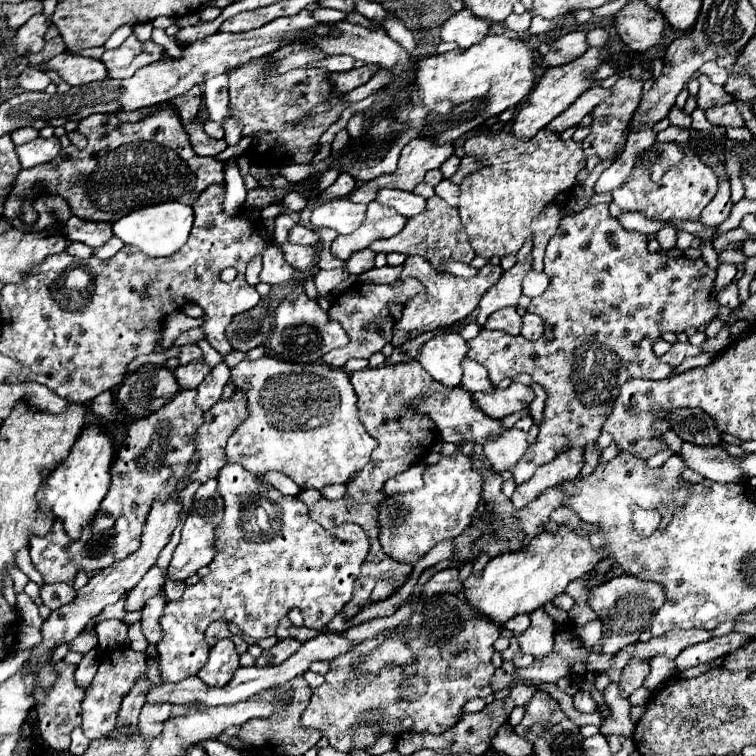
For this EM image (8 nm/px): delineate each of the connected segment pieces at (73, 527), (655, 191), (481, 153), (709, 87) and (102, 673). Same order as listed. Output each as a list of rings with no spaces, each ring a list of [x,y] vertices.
[[[87,427],[71,447],[69,457],[49,473],[43,487],[37,491],[39,511],[51,511],[57,519],[61,519],[65,533],[71,539],[79,539],[83,529],[89,527],[91,519],[95,517],[95,511],[99,509],[103,497],[109,491],[111,461],[113,461],[111,437],[101,433],[97,427]]]
[[[689,149],[683,163],[679,167],[671,167],[659,183],[653,183],[650,175],[647,163],[636,164],[625,185],[613,191],[613,203],[619,205],[621,211],[639,211],[655,221],[697,221],[719,187],[717,175],[707,165],[701,165]]]
[[[543,129],[537,131],[531,139],[519,139],[513,131],[497,131],[497,133],[481,133],[467,137],[463,143],[465,153],[475,155],[485,163],[485,167],[469,177],[463,179],[461,195],[459,195],[459,217],[465,225],[465,231],[469,235],[471,247],[475,249],[475,255],[491,259],[491,257],[507,257],[511,253],[517,253],[527,239],[533,239],[533,269],[543,271],[543,253],[547,249],[547,243],[551,235],[555,233],[559,221],[563,219],[563,209],[569,203],[575,181],[581,169],[585,169],[585,153],[583,143],[569,139],[563,141],[559,133]]]
[[[699,75],[697,79],[701,83],[701,89],[697,95],[697,107],[699,109],[709,109],[709,107],[717,107],[717,105],[725,105],[725,103],[733,101],[733,95],[727,93],[721,85],[711,83],[707,75]]]
[[[115,649],[109,652],[108,657],[110,661],[107,661],[107,659],[101,660],[97,675],[91,681],[91,685],[87,687],[87,693],[85,693],[85,699],[83,699],[83,725],[81,727],[83,727],[83,731],[89,739],[109,735],[109,731],[117,723],[117,715],[119,715],[119,707],[121,707],[123,697],[129,693],[131,685],[139,677],[139,673],[141,675],[145,673],[147,657],[145,652],[135,653],[131,649]]]

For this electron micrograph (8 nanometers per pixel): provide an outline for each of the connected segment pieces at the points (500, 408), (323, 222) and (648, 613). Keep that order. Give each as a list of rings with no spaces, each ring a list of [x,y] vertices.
[[[511,383],[507,389],[493,387],[491,393],[473,391],[471,395],[475,397],[477,405],[493,419],[503,419],[515,411],[521,411],[525,405],[529,405],[535,399],[533,389],[525,387],[521,383]]]
[[[339,197],[317,205],[313,209],[311,223],[313,227],[329,227],[341,235],[349,235],[361,225],[361,221],[365,219],[365,211],[367,205],[353,203],[349,197]]]
[[[631,575],[613,577],[611,581],[595,587],[589,593],[589,605],[603,619],[603,631],[607,635],[607,639],[603,641],[603,653],[613,655],[623,647],[637,643],[639,635],[651,627],[651,619],[663,603],[665,603],[665,593],[659,583],[641,581]]]

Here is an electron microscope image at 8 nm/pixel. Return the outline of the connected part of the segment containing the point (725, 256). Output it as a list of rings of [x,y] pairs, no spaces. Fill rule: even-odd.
[[[729,245],[729,251],[723,251],[723,253],[719,255],[719,261],[729,261],[729,263],[733,263],[733,265],[743,263],[743,259],[745,259],[745,255],[741,253],[741,249],[733,249],[731,245]]]

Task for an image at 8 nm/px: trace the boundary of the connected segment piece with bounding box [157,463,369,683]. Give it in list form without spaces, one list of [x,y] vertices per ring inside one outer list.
[[[227,463],[219,471],[219,493],[225,501],[225,517],[215,527],[215,549],[217,555],[211,561],[211,573],[201,577],[195,585],[189,585],[181,599],[169,601],[161,619],[163,639],[157,645],[159,651],[159,675],[163,681],[177,683],[185,677],[195,675],[209,659],[209,645],[205,631],[211,621],[225,619],[239,627],[245,637],[265,639],[273,637],[279,621],[295,607],[305,615],[305,625],[311,629],[325,627],[351,599],[353,581],[359,573],[363,559],[369,553],[369,541],[365,531],[355,523],[343,523],[333,529],[323,529],[319,523],[309,519],[307,505],[295,495],[283,495],[263,479],[251,475],[239,463]]]

